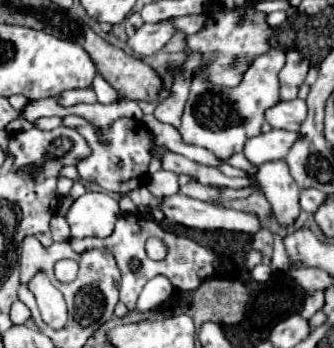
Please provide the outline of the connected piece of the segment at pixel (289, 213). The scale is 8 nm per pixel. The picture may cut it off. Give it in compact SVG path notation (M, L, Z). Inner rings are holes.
M272 160L258 166L256 174L248 174L238 168L230 168L228 164L220 166L220 172L226 176L240 176L240 178L254 178L258 180L262 192L266 194L268 202L272 204L272 210L280 224L292 224L300 214L298 204L298 184L294 182L286 160Z

